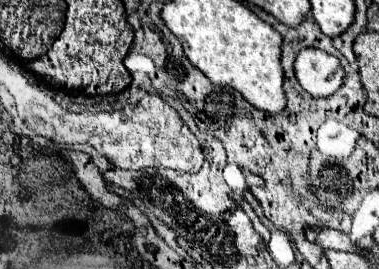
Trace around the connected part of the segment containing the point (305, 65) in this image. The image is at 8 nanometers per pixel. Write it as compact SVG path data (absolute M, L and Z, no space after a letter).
M317 48L301 50L297 54L293 68L295 68L297 82L313 98L325 98L337 92L345 76L339 60Z

